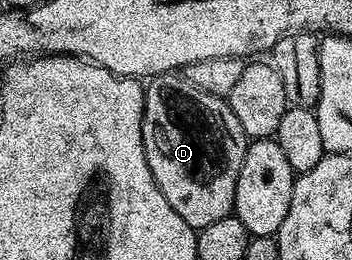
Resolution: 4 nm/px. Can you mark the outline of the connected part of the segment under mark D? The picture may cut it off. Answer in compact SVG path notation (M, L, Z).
M178 73L155 75L144 90L144 153L160 193L168 197L168 205L195 229L231 214L248 140L229 102L196 89Z

